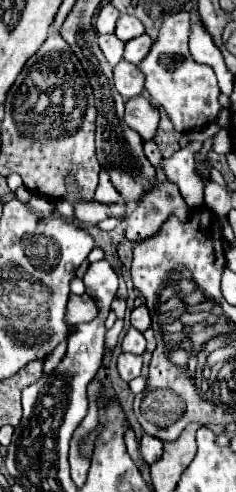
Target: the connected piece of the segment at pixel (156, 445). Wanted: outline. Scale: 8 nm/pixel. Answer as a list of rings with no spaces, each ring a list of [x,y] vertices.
[[[143,434],[143,436],[141,436],[139,446],[141,446],[141,454],[143,454],[143,458],[145,458],[145,462],[147,462],[147,464],[153,464],[155,460],[159,460],[159,458],[161,458],[163,442],[161,442],[159,438],[149,436],[149,434]]]

